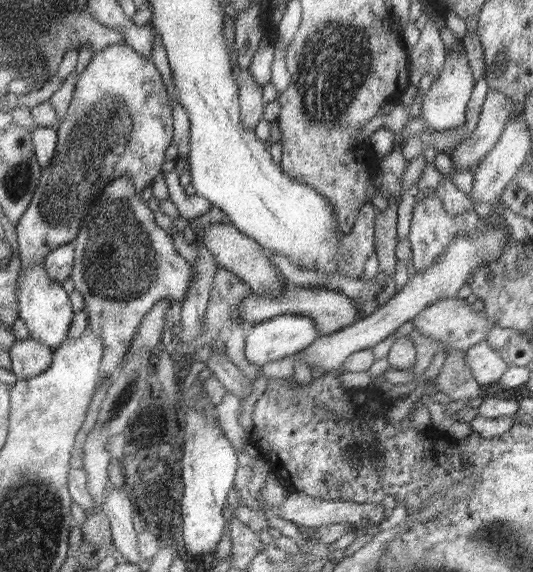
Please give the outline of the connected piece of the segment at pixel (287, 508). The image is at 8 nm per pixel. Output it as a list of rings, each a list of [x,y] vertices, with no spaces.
[[[299,491],[288,494],[286,499],[278,507],[271,509],[278,517],[289,520],[296,525],[306,527],[331,526],[331,524],[343,525],[346,522],[356,524],[361,528],[369,528],[369,526],[377,526],[383,520],[383,506],[381,504],[359,504],[358,502],[345,500],[323,500],[322,498],[315,498]]]

